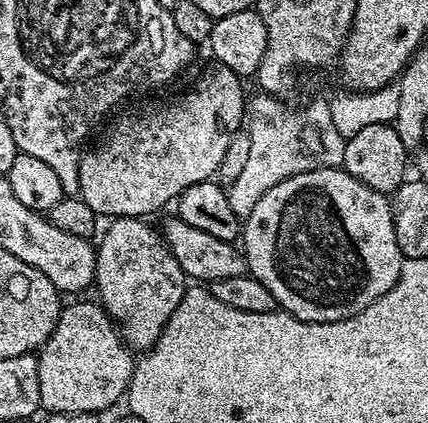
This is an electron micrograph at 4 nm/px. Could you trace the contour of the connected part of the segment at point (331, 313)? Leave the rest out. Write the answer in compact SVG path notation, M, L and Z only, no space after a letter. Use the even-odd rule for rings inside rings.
M342 166L285 178L285 182L277 182L273 190L261 194L261 202L242 221L241 251L247 258L247 272L273 294L282 311L298 320L318 324L361 314L365 306L393 290L405 259L401 246L397 246L390 199L377 190L369 190L365 182L357 182Z

